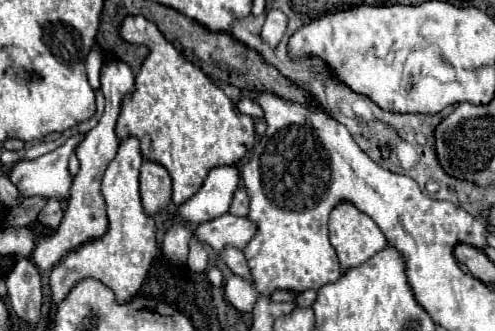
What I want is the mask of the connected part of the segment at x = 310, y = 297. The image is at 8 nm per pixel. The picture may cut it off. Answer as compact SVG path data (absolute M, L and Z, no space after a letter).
M307 289L305 293L297 293L293 303L295 303L297 307L311 307L311 305L315 303L315 299L317 299L317 293L315 293L313 289Z

